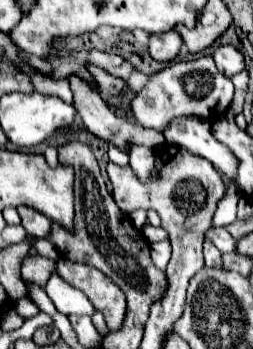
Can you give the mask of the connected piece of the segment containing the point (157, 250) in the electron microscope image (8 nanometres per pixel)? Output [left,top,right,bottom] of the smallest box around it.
[150,240,172,270]

